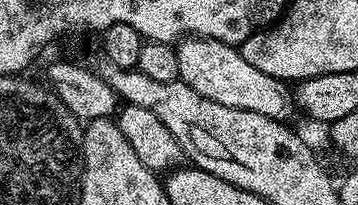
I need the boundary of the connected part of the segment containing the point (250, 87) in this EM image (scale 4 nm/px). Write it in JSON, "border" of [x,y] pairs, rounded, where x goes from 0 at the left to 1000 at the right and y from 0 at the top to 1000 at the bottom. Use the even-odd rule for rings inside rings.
{"border":[[[525,171],[489,224],[489,249],[497,268],[503,390],[553,444],[553,463],[598,502],[620,502],[620,522],[665,522],[665,541],[721,541],[721,561],[743,561],[768,590],[813,595],[821,473],[807,420],[687,307],[662,224],[584,180]]]}

